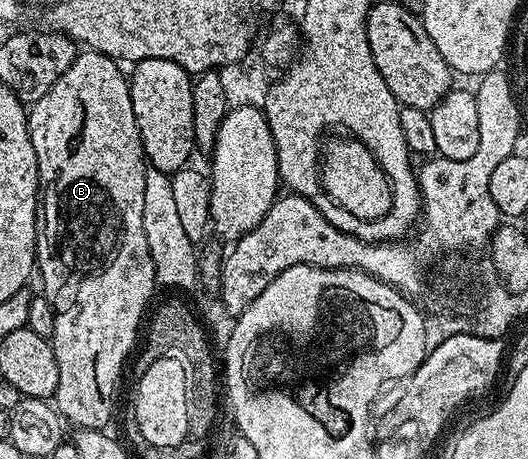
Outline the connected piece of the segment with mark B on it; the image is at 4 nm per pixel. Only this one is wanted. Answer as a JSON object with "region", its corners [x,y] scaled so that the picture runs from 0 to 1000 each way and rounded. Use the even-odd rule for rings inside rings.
{"region":[[[157,107],[144,118],[138,142],[108,168],[100,194],[85,203],[85,211],[72,216],[68,224],[57,227],[51,253],[51,279],[55,298],[63,307],[63,325],[70,333],[70,359],[74,362],[74,403],[81,418],[78,425],[78,492],[70,503],[70,527],[66,553],[70,558],[70,599],[81,606],[80,641],[97,660],[104,675],[104,715],[95,734],[95,752],[104,763],[108,778],[108,847],[100,863],[102,885],[114,906],[136,932],[155,935],[178,930],[182,935],[201,932],[210,902],[218,895],[218,850],[225,843],[225,815],[233,808],[233,789],[241,771],[258,754],[256,728],[265,728],[267,706],[273,702],[271,675],[286,651],[286,641],[297,634],[294,614],[294,588],[290,586],[290,560],[282,551],[282,525],[275,525],[275,499],[271,475],[275,473],[275,377],[280,357],[275,353],[267,298],[259,281],[259,264],[252,246],[252,220],[248,218],[248,185],[242,166],[233,163],[235,148],[220,131],[205,120],[193,120],[189,111]]]}

